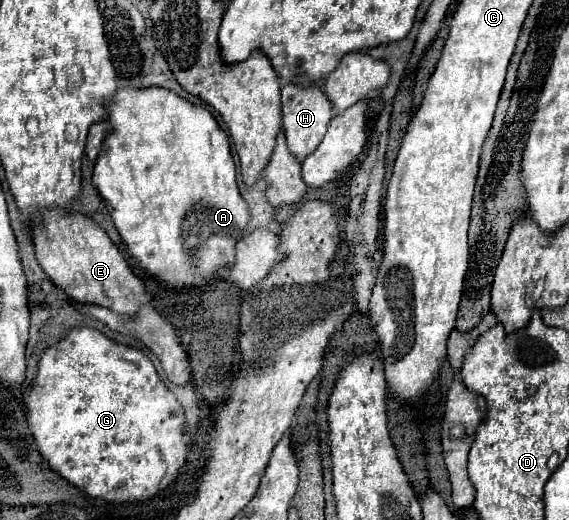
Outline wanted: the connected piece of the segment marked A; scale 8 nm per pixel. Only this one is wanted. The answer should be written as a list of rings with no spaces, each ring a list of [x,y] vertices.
[[[124,86],[120,88],[114,98],[108,102],[106,106],[108,112],[108,122],[114,126],[114,132],[108,134],[106,138],[106,144],[102,146],[102,152],[96,160],[96,166],[94,166],[94,176],[92,176],[92,182],[94,186],[98,188],[102,200],[106,202],[106,208],[108,208],[108,214],[112,216],[112,222],[122,238],[122,242],[126,244],[128,248],[128,254],[130,258],[146,272],[150,274],[154,280],[160,280],[164,288],[168,290],[196,290],[200,286],[204,286],[206,282],[210,282],[212,278],[218,278],[218,270],[226,268],[226,266],[232,266],[234,264],[234,246],[238,242],[238,238],[244,234],[244,228],[248,226],[250,222],[250,210],[248,210],[248,204],[244,202],[244,198],[240,196],[238,192],[238,184],[236,184],[236,166],[234,166],[234,160],[232,160],[232,154],[228,158],[228,136],[226,132],[218,126],[218,122],[214,120],[214,116],[202,108],[202,106],[194,106],[190,104],[188,100],[180,98],[176,92],[170,92],[170,90],[164,90],[164,88],[132,88],[132,86]]]

